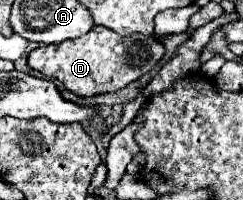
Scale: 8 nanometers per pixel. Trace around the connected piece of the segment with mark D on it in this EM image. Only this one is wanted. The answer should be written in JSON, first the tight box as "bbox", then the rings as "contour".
{"bbox":[28,25,166,95],"contour":[[[96,25],[82,37],[66,39],[54,45],[40,45],[28,55],[28,65],[46,77],[62,81],[64,87],[76,95],[98,95],[106,91],[118,91],[140,79],[144,73],[150,73],[164,55],[166,47],[154,35],[134,33],[122,37],[108,27]]]}

